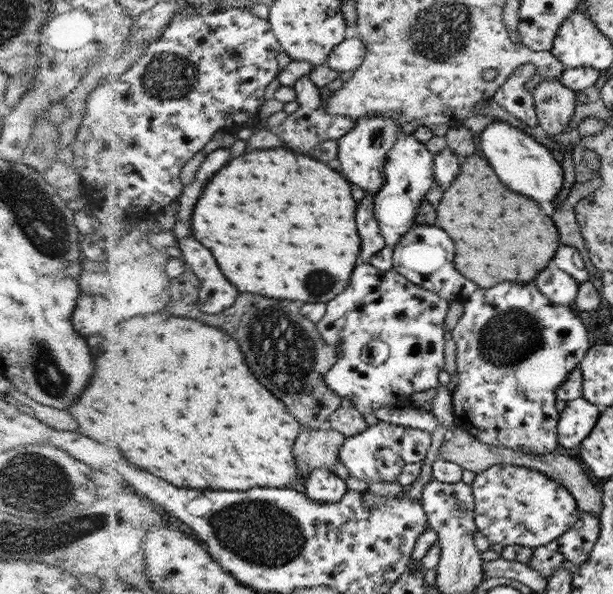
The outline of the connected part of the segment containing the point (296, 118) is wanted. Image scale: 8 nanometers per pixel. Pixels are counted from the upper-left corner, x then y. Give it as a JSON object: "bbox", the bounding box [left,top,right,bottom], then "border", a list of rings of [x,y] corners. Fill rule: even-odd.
{"bbox":[274,75,358,154],"border":[[[309,75],[299,79],[294,88],[298,93],[300,107],[287,119],[287,123],[283,125],[283,131],[274,131],[279,137],[283,138],[283,147],[305,151],[305,153],[310,154],[323,141],[329,141],[329,139],[339,141],[356,126],[358,118],[334,116],[325,109],[326,102],[323,100],[323,95],[321,95],[321,89]]]}

